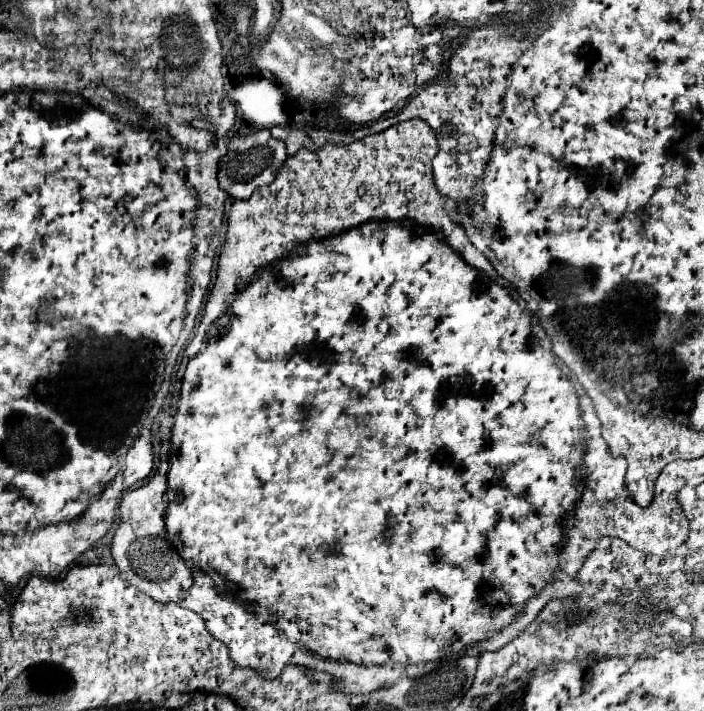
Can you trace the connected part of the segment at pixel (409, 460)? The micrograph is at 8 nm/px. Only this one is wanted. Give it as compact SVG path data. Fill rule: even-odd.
M412 118L406 122L394 124L384 132L352 142L348 146L326 144L318 152L310 152L308 148L302 148L294 156L286 158L284 166L278 170L276 180L272 184L256 188L248 200L234 200L230 218L228 218L230 224L228 224L226 242L224 242L220 262L218 262L218 278L208 296L206 310L200 322L200 328L210 330L210 332L200 352L188 362L186 374L182 380L182 390L180 390L180 406L174 416L174 426L172 426L170 416L164 416L160 420L158 436L162 440L160 442L162 458L156 472L150 476L146 486L128 492L120 504L120 524L112 538L112 558L122 572L122 578L132 582L140 592L148 594L156 602L162 602L162 604L164 600L176 602L178 606L190 608L192 612L200 614L208 632L228 646L228 654L236 664L254 668L258 674L262 674L267 679L277 678L284 669L284 666L276 666L278 628L286 630L290 636L296 636L298 644L306 646L308 650L316 652L322 658L346 660L354 664L396 662L396 654L398 654L400 664L420 662L424 658L422 654L428 654L428 660L434 660L438 656L444 656L438 652L446 650L446 656L456 654L458 650L496 634L502 626L512 622L514 614L522 610L528 598L536 596L552 580L554 568L558 566L558 550L562 546L562 532L564 532L562 522L566 520L574 504L576 504L574 516L576 520L580 520L578 524L582 524L576 528L576 536L586 538L586 540L596 540L600 536L616 536L616 538L626 540L628 544L634 544L640 538L642 542L652 538L666 546L668 544L680 546L688 534L688 522L682 514L682 508L678 506L664 508L660 496L654 496L654 502L646 508L640 508L628 498L628 492L626 492L628 460L610 456L608 446L600 434L602 428L600 428L600 420L596 416L592 400L586 394L580 396L580 408L578 408L578 396L574 392L572 382L566 378L566 374L558 370L556 356L550 352L550 348L542 348L535 338L547 336L544 334L545 331L533 330L530 326L530 314L524 312L518 306L518 302L510 298L508 290L492 282L486 274L478 272L478 270L490 272L490 262L484 258L480 250L476 250L470 244L464 228L460 224L454 224L444 210L446 200L436 192L434 178L432 178L432 164L430 164L436 152L438 152L438 142L432 128L424 120ZM170 426L172 426L172 438L170 438L170 454L168 454L170 458L170 472L168 472L168 460L164 456L164 432L170 432ZM578 468L580 468L578 482L584 484L584 490L574 480L574 474ZM166 488L168 488L168 500L170 500L168 510L164 502ZM168 536L170 540L174 540L176 548L182 552L184 558L168 542Z

